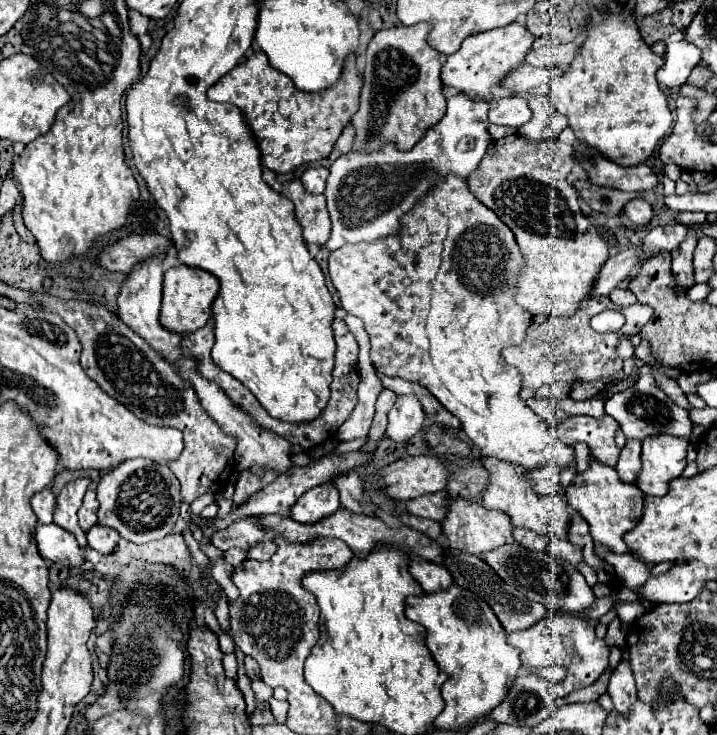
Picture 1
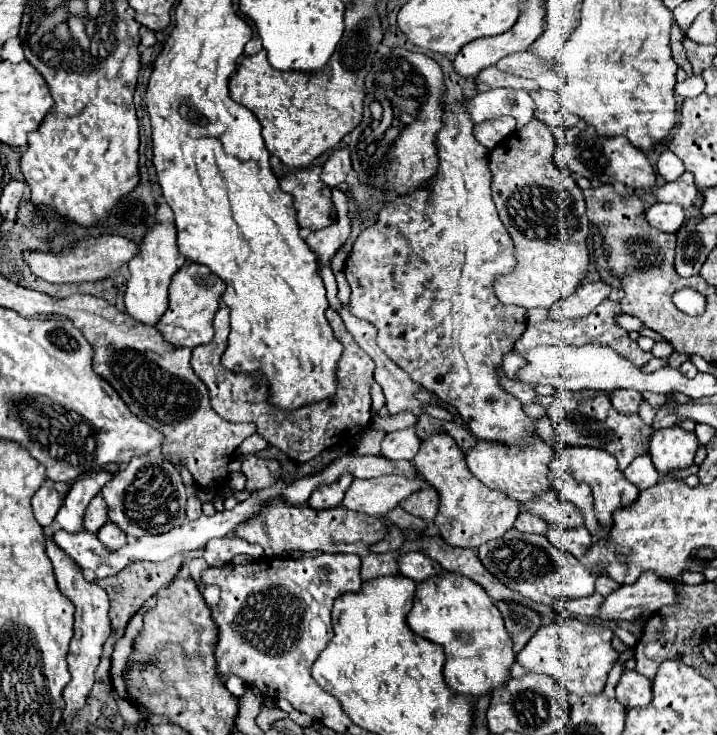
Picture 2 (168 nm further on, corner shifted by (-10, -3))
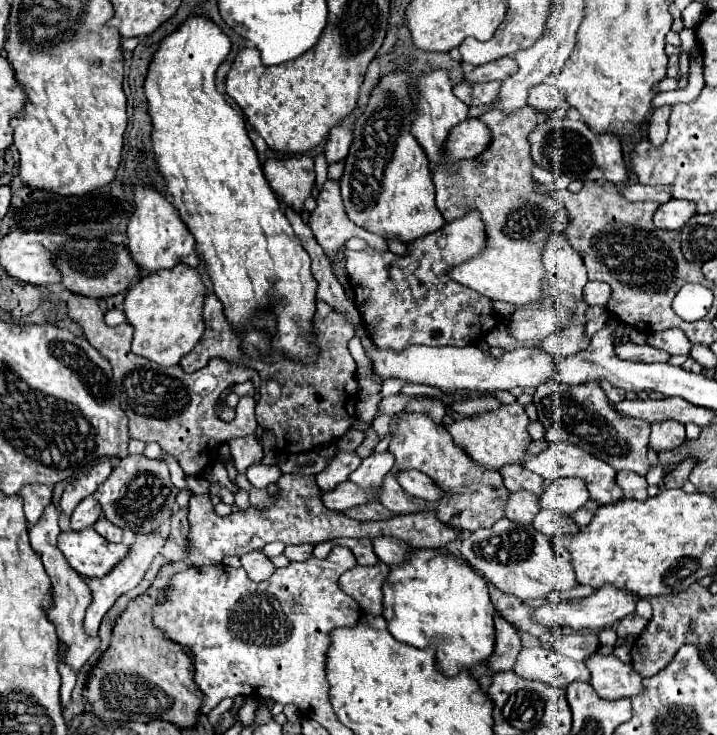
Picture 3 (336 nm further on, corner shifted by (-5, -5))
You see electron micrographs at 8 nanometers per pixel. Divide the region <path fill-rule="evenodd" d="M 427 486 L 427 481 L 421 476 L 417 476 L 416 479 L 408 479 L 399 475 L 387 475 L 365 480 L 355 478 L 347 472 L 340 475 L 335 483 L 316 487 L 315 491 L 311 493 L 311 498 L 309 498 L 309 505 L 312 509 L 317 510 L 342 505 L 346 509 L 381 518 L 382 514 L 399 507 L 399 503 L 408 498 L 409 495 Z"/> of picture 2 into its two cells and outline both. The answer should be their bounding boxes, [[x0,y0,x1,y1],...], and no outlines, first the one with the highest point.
[[309,472,355,510],[341,475,427,518]]

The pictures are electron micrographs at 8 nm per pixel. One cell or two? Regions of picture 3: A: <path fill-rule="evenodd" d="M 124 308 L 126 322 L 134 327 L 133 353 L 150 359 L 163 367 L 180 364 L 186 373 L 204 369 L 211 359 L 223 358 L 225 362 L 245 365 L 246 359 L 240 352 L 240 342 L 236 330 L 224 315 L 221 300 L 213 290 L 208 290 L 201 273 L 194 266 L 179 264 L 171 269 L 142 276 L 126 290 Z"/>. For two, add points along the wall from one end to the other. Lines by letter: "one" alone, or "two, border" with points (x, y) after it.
A: two, border (208, 290), (204, 294), (203, 299), (203, 332), (199, 340), (179, 361), (180, 363)

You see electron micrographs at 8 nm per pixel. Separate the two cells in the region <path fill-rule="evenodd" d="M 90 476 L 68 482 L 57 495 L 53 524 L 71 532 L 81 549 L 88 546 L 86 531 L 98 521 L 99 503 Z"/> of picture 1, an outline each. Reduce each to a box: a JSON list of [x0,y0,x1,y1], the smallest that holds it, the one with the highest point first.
[[53,476,93,549],[77,486,99,531]]

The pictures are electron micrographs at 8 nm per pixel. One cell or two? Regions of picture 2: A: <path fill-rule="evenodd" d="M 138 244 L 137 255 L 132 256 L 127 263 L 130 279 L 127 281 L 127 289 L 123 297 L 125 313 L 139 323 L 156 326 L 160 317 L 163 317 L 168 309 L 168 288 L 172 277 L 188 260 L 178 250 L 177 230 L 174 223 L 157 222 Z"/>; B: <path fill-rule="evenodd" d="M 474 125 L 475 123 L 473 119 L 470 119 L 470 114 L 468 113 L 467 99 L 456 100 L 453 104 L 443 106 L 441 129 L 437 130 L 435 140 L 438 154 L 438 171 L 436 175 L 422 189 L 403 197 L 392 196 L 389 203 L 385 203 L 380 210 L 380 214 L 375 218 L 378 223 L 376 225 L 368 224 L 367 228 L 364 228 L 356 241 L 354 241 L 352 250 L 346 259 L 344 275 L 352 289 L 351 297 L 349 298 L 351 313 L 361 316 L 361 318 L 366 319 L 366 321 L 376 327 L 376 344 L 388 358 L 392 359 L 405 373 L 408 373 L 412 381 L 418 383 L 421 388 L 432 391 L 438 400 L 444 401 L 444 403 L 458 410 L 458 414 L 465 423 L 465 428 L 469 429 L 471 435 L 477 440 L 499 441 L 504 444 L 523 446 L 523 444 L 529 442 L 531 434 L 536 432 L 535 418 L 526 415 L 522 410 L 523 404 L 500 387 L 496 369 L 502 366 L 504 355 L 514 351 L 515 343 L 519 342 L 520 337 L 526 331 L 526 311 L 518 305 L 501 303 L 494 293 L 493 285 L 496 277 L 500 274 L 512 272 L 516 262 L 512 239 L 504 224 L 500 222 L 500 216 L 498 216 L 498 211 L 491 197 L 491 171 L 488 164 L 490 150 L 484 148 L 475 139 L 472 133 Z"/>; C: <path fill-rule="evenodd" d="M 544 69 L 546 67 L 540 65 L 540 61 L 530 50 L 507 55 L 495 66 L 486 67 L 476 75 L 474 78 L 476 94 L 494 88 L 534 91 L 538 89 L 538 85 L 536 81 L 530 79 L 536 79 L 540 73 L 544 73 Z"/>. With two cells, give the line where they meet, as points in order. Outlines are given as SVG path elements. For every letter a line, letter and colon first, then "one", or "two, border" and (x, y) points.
A: one
B: one
C: two, border (495, 65), (499, 70), (511, 72), (529, 79)

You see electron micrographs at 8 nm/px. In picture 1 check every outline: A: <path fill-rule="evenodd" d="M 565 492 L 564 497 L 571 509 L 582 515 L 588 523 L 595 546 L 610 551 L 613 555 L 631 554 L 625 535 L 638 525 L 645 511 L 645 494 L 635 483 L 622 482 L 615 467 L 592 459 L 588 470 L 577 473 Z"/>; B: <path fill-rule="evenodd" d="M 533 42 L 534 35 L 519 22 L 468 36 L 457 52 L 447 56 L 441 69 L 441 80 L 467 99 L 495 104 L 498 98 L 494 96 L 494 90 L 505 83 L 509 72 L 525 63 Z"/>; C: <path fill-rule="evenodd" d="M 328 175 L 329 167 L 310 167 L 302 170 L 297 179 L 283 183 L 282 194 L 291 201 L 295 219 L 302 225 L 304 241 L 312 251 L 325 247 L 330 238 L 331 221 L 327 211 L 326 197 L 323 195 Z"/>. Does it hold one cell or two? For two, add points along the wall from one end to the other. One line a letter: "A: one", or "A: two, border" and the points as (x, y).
A: one
B: one
C: two, border (298, 178), (301, 185), (310, 194), (322, 195)

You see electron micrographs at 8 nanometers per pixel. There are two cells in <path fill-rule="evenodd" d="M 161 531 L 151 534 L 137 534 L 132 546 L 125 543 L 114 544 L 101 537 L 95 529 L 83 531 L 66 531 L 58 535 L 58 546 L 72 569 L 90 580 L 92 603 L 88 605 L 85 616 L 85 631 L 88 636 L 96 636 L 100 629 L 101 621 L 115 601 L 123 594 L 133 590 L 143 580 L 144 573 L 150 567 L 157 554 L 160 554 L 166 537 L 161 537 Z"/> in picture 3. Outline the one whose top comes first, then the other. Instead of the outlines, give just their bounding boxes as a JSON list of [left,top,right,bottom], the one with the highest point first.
[[58,528,131,580],[84,531,166,636]]

